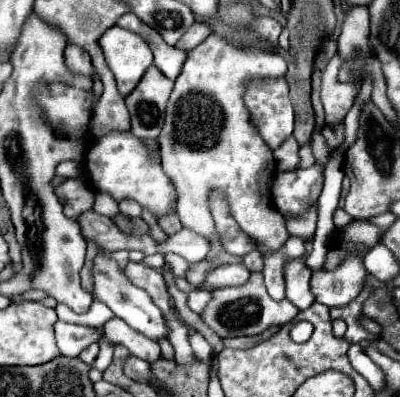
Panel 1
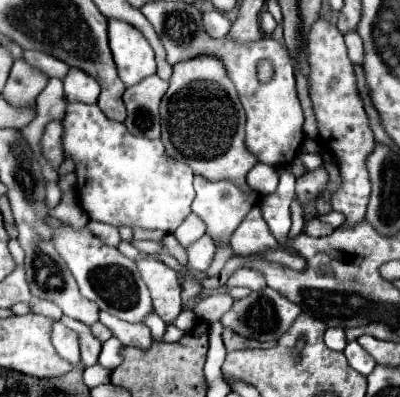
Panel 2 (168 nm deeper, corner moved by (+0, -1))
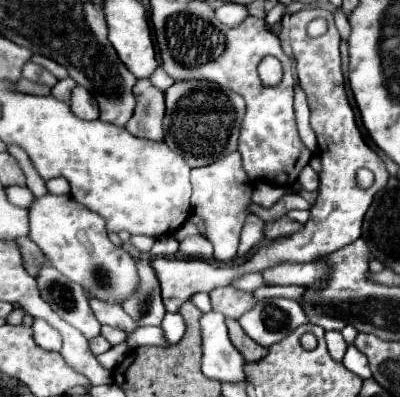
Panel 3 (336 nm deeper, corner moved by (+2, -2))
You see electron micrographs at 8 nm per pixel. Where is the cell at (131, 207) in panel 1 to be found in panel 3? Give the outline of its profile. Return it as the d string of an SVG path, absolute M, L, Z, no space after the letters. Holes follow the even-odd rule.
M165 235L156 239L150 250L152 256L170 256L175 255L179 250L179 242L173 235Z

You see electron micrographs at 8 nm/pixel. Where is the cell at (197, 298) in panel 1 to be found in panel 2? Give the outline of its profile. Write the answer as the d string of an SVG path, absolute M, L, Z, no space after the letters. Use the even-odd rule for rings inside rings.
M220 293L220 295L210 295L202 301L198 301L192 311L198 319L206 319L206 323L212 323L212 321L218 321L232 307L232 303L234 303L234 299L230 295Z

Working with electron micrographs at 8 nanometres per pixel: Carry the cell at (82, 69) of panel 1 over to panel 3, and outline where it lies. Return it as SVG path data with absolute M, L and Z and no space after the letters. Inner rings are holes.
M76 86L72 90L72 100L70 100L70 108L72 112L80 118L80 120L96 120L98 118L98 104L92 98L92 94L86 88Z

